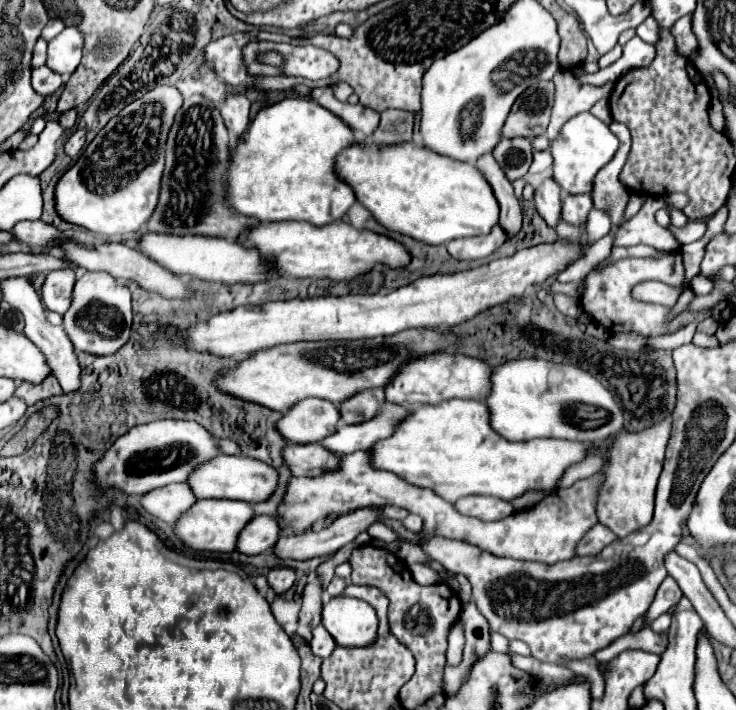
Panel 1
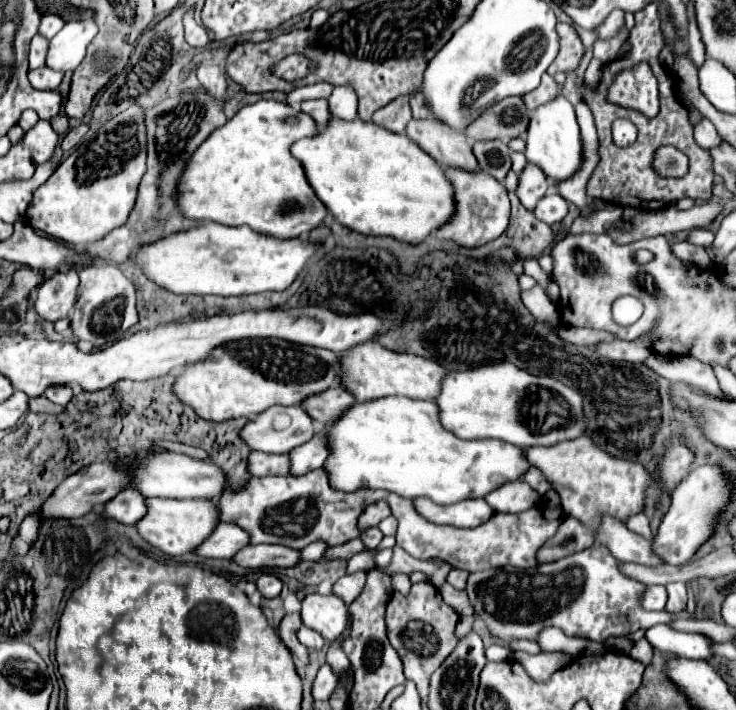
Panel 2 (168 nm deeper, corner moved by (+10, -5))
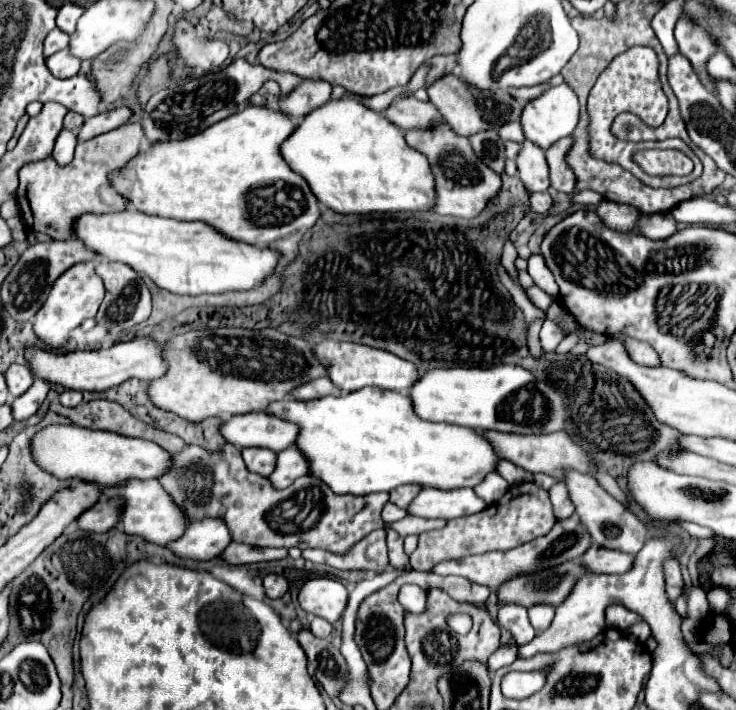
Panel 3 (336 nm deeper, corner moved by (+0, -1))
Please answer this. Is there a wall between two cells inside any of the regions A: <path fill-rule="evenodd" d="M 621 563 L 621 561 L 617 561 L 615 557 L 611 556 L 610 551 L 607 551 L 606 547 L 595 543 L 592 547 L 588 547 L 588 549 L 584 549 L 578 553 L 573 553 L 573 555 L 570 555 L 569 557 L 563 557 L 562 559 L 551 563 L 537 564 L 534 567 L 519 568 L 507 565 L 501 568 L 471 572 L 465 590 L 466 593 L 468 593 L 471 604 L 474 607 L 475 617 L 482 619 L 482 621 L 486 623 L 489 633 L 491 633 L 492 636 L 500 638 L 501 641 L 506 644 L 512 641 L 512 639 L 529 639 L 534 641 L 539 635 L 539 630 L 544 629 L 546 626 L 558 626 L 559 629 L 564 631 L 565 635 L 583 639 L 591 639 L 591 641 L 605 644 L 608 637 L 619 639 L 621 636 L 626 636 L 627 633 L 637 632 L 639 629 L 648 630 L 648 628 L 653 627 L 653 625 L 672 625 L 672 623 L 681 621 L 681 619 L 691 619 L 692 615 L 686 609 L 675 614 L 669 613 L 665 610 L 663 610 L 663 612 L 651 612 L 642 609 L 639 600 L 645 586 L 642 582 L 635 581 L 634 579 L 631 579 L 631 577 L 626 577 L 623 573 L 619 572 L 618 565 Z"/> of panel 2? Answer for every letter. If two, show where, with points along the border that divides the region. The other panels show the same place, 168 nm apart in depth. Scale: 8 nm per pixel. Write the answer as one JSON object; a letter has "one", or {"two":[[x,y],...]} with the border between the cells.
{"A":"one"}

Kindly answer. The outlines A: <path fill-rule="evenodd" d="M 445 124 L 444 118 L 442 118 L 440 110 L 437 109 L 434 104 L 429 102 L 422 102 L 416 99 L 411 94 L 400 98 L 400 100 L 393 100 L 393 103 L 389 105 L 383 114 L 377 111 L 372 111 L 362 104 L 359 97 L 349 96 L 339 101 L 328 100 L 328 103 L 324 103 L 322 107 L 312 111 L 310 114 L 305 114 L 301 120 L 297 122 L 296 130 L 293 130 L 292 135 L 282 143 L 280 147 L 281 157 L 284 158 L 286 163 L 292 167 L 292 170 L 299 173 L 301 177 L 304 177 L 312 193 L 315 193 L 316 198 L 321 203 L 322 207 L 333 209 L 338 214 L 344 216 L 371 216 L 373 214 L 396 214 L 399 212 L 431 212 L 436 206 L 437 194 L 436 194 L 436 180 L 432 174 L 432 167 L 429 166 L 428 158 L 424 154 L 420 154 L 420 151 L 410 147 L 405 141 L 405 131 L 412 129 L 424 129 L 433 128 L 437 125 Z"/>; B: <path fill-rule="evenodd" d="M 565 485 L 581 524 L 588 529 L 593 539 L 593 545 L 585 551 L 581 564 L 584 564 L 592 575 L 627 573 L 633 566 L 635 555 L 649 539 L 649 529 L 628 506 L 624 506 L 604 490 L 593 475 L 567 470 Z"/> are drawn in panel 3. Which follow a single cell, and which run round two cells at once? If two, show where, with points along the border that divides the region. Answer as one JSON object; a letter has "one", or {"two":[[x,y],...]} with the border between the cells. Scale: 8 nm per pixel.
{"A":{"two":[[383,113],[393,123],[404,132]]},"B":{"two":[[593,544],[628,552],[634,556]]}}

